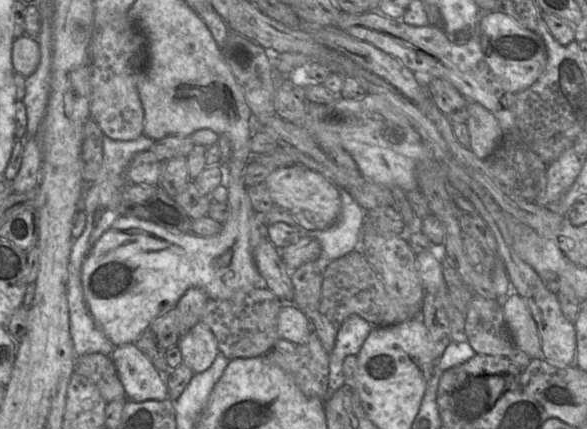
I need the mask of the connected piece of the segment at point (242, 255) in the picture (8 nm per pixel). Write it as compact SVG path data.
M229 180L227 190L229 216L222 230L214 236L171 232L147 220L119 216L95 243L81 269L83 295L96 325L115 347L134 343L157 317L175 308L189 288L200 288L208 299L214 300L228 300L240 291L267 288L255 266L249 243L251 219L257 213L252 208L244 185Z

